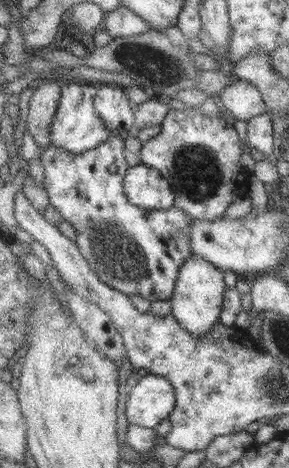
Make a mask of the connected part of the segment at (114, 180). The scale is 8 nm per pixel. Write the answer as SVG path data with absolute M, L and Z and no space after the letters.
M26 128L20 150L27 161L34 158L41 160L45 170L44 187L49 191L51 204L59 211L64 221L75 228L76 244L104 284L109 284L113 289L126 293L129 297L140 295L151 302L169 300L174 296L181 267L193 256L190 246L192 219L178 207L165 211L147 211L130 201L126 193L126 176L130 167L125 158L123 136L111 137L93 150L75 154L55 144L42 150Z

